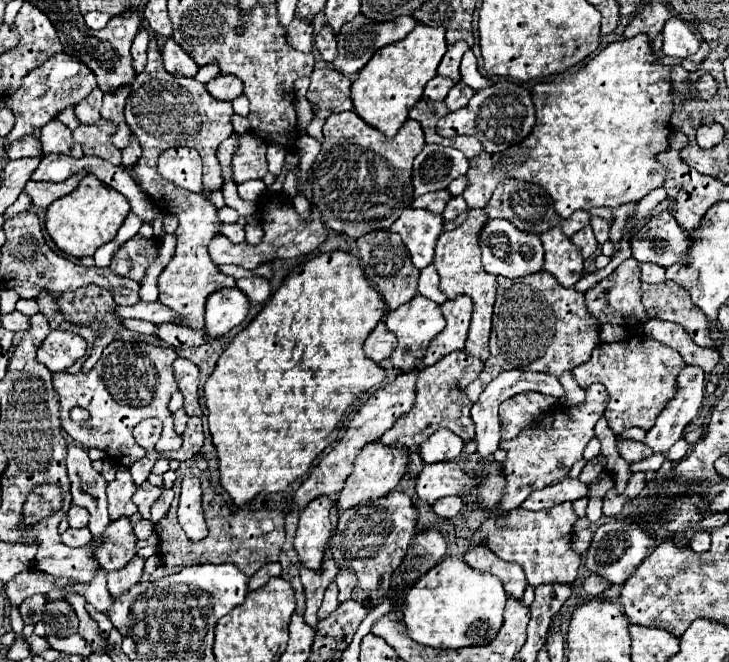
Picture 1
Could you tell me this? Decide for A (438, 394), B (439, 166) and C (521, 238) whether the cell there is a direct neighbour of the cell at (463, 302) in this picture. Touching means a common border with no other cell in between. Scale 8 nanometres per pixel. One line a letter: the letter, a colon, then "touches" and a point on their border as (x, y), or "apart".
A: touches (442, 357)
B: apart
C: apart

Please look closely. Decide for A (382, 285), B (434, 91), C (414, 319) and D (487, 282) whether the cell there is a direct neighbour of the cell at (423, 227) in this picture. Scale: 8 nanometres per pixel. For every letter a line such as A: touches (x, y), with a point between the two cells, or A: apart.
A: touches (406, 248)
B: apart
C: apart
D: touches (435, 246)

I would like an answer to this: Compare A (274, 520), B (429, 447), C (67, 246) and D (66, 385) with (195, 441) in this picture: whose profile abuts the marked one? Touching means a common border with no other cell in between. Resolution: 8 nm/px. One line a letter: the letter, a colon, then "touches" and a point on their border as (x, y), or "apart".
A: touches (189, 458)
B: apart
C: apart
D: touches (181, 444)

